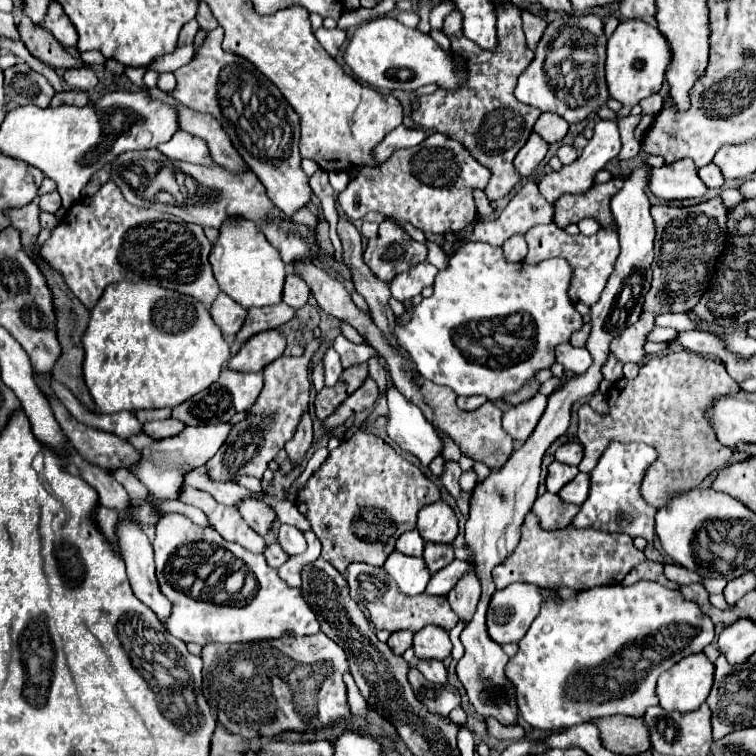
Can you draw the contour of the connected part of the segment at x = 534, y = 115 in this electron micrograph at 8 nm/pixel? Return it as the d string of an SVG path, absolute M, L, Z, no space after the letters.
M496 3L498 7L498 41L500 45L494 49L494 51L482 51L478 45L470 43L470 39L466 39L462 35L462 15L458 11L452 11L446 15L444 19L444 27L442 31L446 33L446 37L450 39L450 45L454 51L458 51L458 55L464 57L464 61L468 63L468 69L470 69L470 77L468 81L464 83L462 89L458 91L434 91L432 95L422 95L420 97L420 107L412 113L412 119L418 127L422 129L434 129L438 133L446 133L454 139L458 139L482 165L486 165L490 171L492 171L492 179L486 187L486 195L490 201L496 201L504 195L510 193L510 189L520 181L520 175L514 171L512 167L512 161L516 157L516 153L524 147L526 139L530 137L532 133L532 127L536 123L536 119L540 117L540 111L534 109L534 107L528 107L524 103L520 103L516 97L514 97L514 87L516 87L516 79L518 75L532 63L534 59L534 53L526 47L526 41L524 41L524 33L522 33L522 21L520 21L520 9L512 3L508 5L500 5Z

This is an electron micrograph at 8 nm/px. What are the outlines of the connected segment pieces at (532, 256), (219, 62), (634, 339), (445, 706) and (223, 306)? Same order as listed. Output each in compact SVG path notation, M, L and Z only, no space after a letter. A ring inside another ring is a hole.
M556 223L532 227L526 233L526 243L528 243L528 255L524 259L526 263L534 265L534 263L540 263L542 259L550 259L550 257L564 257L570 263L570 267L574 269L574 277L570 283L570 299L582 302L589 307L598 301L620 253L619 240L617 240L617 233L614 231L600 229L592 237L584 237L584 235L570 237Z
M222 27L210 31L196 59L176 69L174 75L178 85L172 91L172 97L190 109L210 113L222 123L234 149L258 175L274 205L286 215L306 207L312 189L300 167L300 119L290 103L282 99L278 87L274 87L274 83L270 83L248 59L222 49Z
M720 197L698 203L694 207L670 207L654 205L652 215L656 223L656 261L654 281L646 295L644 311L632 327L622 331L612 343L610 351L624 363L640 363L646 357L644 345L648 333L654 329L654 319L660 313L688 313L700 301L714 275L714 265L722 255L726 243L726 215L728 207Z
M410 667L408 681L414 689L416 699L422 701L432 713L448 715L454 707L460 705L460 693L456 687L452 687L452 685L440 687L436 683L428 683L428 679L416 667Z
M220 293L214 305L210 307L210 315L214 323L218 323L222 335L236 335L246 319L246 309L230 299L226 293Z

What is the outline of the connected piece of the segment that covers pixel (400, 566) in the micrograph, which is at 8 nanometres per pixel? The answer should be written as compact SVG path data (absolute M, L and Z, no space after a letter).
M392 551L384 563L386 573L396 581L398 589L404 595L418 595L424 593L430 573L422 557L406 557L400 551Z

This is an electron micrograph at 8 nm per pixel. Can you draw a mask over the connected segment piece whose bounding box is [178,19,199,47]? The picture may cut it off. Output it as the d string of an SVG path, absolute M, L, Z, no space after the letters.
M195 19L191 20L190 23L186 23L184 27L182 27L182 31L180 31L178 47L182 47L182 45L190 45L192 39L194 39L194 35L196 35L196 31L199 31L199 25L196 23Z

